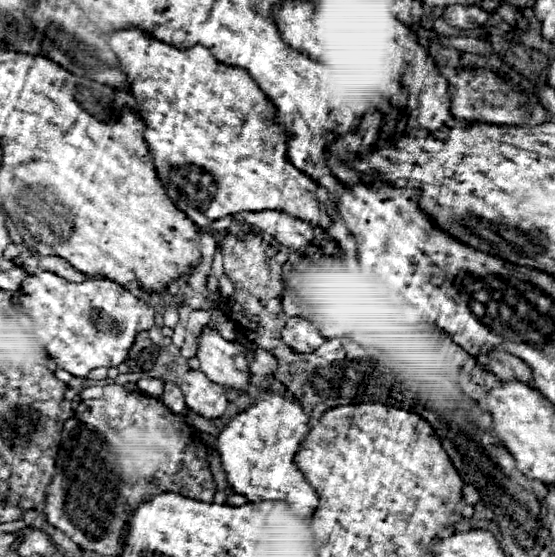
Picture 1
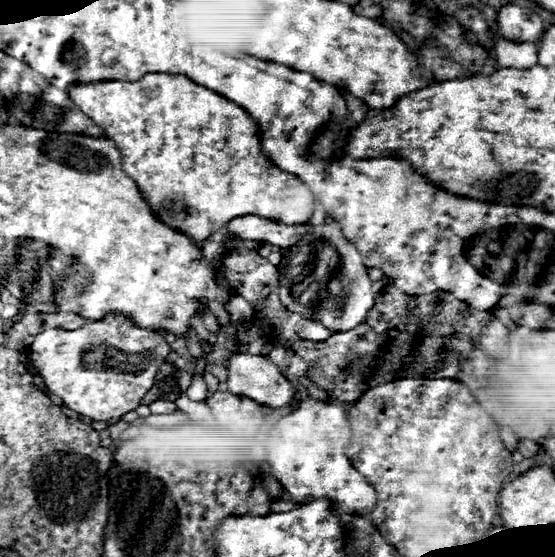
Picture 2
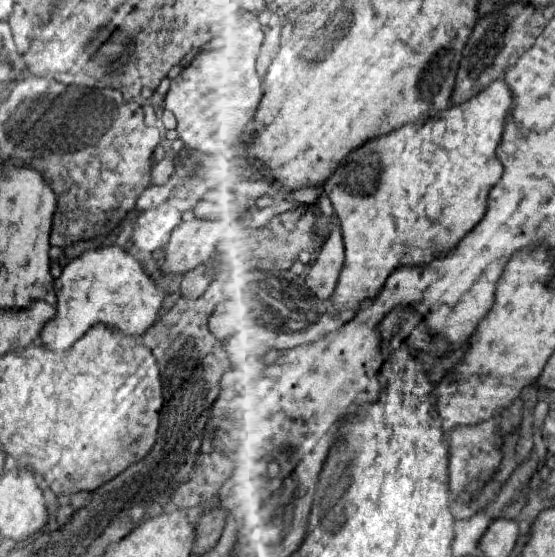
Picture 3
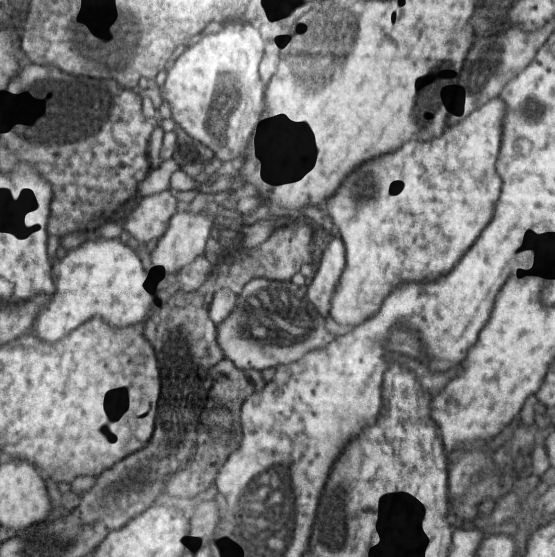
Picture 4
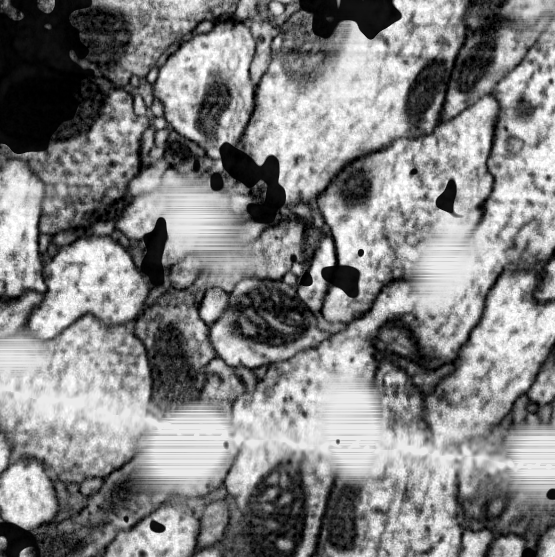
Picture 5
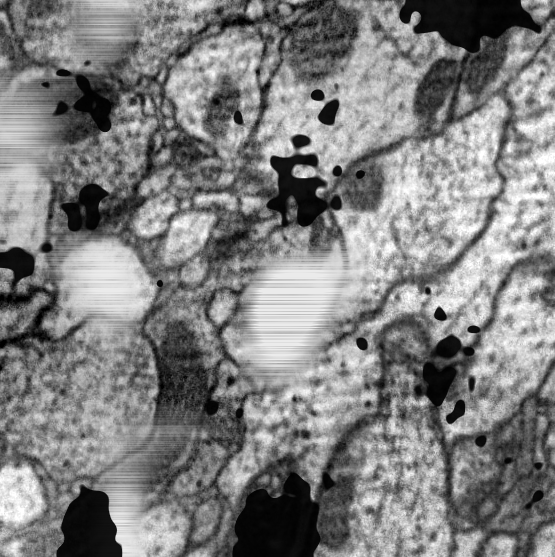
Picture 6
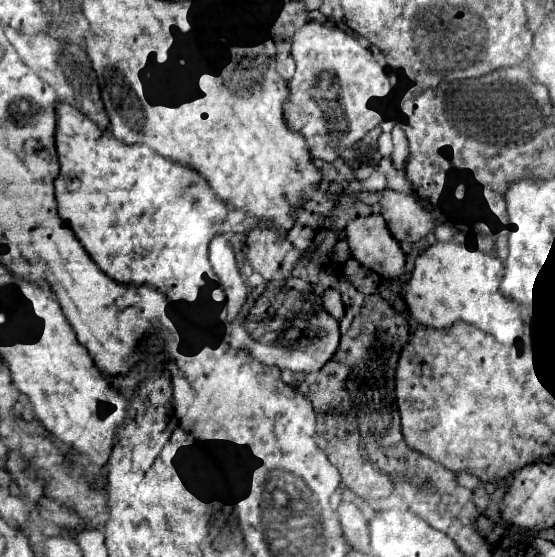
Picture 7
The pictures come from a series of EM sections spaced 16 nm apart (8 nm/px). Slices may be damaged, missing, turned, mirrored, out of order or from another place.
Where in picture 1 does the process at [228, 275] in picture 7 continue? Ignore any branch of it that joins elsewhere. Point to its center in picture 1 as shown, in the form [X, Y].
[293, 233]

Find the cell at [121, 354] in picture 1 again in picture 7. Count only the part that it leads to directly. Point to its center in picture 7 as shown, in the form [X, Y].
[339, 95]

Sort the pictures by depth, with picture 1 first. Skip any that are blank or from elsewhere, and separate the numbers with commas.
1, 3, 6, 5, 4, 2, 7

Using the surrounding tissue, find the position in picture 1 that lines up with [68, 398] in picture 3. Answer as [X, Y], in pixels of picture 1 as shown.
[367, 497]

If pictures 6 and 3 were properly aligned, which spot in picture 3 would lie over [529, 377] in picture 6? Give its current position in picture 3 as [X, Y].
[528, 365]

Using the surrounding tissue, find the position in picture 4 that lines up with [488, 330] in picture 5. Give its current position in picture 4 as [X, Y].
[497, 331]

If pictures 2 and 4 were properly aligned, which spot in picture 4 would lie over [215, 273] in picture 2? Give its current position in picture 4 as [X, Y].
[293, 218]

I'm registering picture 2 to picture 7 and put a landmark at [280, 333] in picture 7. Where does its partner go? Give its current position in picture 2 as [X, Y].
[332, 274]

